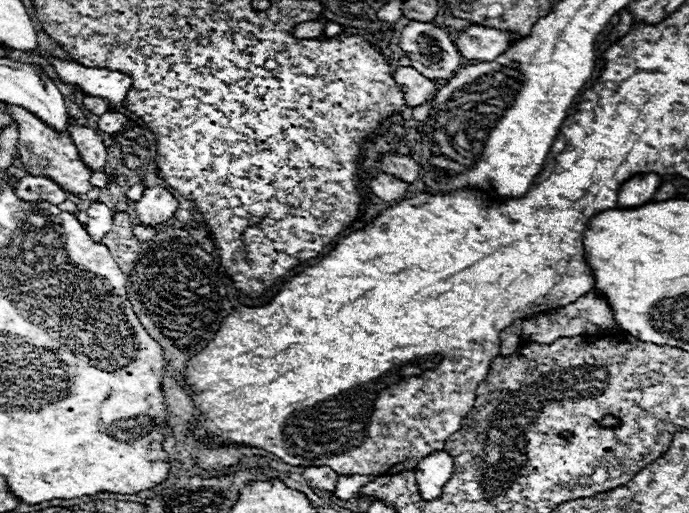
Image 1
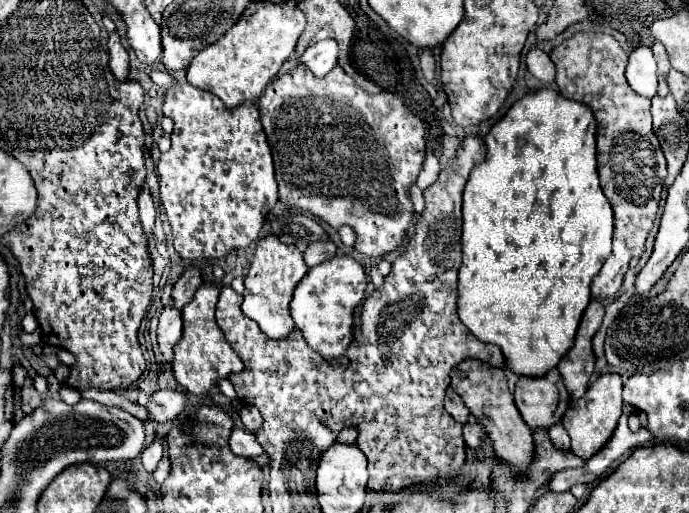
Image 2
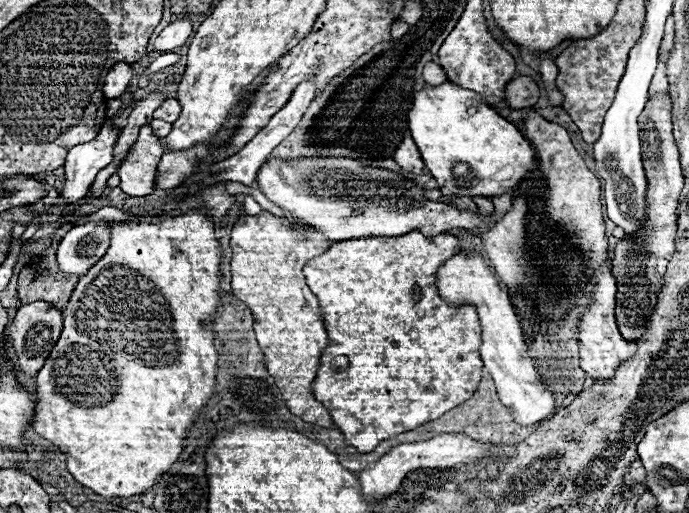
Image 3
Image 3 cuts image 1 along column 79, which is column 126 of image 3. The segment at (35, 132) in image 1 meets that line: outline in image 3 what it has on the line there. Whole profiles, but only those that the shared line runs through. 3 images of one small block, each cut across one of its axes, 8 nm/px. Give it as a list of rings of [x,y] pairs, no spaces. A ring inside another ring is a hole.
[[[150,126],[140,128],[140,136],[120,162],[116,174],[120,176],[122,192],[130,196],[152,194],[152,176],[156,176],[156,164],[164,154],[164,146],[152,134]]]

